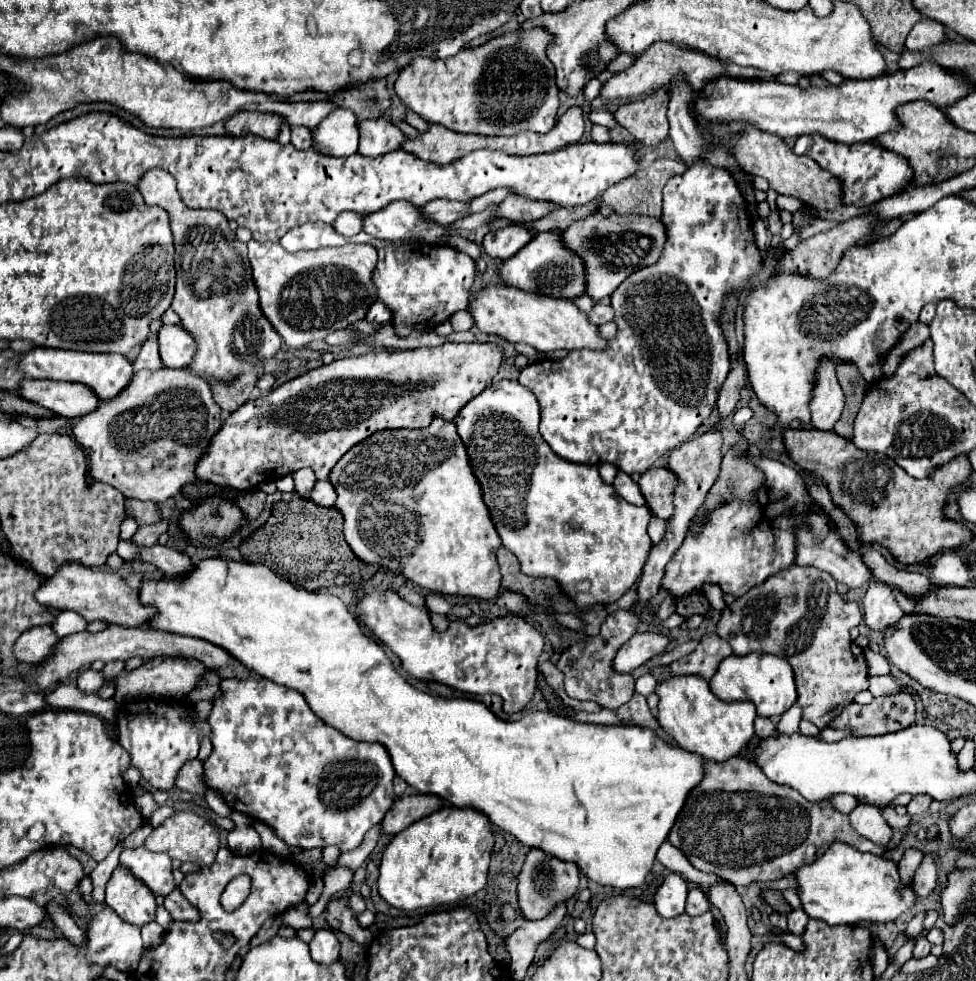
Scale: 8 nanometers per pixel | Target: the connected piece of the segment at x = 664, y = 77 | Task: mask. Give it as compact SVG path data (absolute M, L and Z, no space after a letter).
M656 42L654 46L650 46L646 52L642 52L634 64L618 74L614 74L608 82L602 84L600 96L604 100L614 100L614 98L624 98L624 100L632 100L638 98L650 90L658 90L662 86L670 86L672 78L676 74L682 74L684 80L690 84L690 88L694 92L702 90L710 80L718 80L718 76L726 76L726 70L722 66L720 60L714 60L712 56L706 56L704 52L698 50L688 50L688 48L680 48L678 44L670 44L670 42Z

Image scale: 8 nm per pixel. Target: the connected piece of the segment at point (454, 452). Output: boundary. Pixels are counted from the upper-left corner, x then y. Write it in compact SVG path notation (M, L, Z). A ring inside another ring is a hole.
M436 418L422 430L380 430L350 448L350 452L338 460L328 480L338 494L334 506L344 516L346 542L362 562L378 564L392 574L402 574L416 586L440 594L498 596L500 570L496 550L502 542L490 520L480 484L454 422Z

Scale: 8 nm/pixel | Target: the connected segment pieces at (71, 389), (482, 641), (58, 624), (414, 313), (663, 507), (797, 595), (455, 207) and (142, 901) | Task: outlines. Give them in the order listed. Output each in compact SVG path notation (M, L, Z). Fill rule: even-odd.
M22 380L16 390L22 398L36 402L58 416L82 418L98 406L98 398L90 388L76 382L54 382L54 380Z
M386 590L386 592L364 596L358 602L358 618L372 630L372 634L380 642L384 642L400 658L404 670L418 680L440 682L466 694L498 694L504 700L502 708L508 714L520 712L534 698L536 678L538 678L536 662L542 654L544 638L520 616L506 614L506 616L498 616L494 620L482 622L478 626L468 626L462 620L450 620L446 632L434 632L430 622L430 612L426 608L408 604L394 590Z
M58 612L56 616L56 622L52 624L52 630L62 638L62 636L70 636L70 634L76 634L76 632L82 632L86 630L86 620L78 614L78 612Z
M396 244L392 248L380 250L374 282L378 288L378 300L382 300L394 312L392 326L396 334L408 336L414 330L434 330L454 312L466 310L474 276L474 260L452 246L426 244L426 250L410 250L408 244Z
M650 468L642 474L638 486L650 512L662 520L668 520L674 514L672 492L674 492L676 476L668 472L668 468Z
M792 566L780 574L774 574L764 584L748 590L732 606L720 614L720 636L730 642L734 654L746 656L750 652L768 652L782 656L790 662L796 674L798 704L802 706L804 720L810 720L820 730L824 730L854 696L862 690L868 690L868 666L864 650L850 640L850 628L858 626L862 620L860 608L856 602L846 602L836 592L836 580L812 566Z
M432 200L430 204L422 206L422 214L426 216L426 220L434 220L436 224L448 226L458 218L464 218L464 212L468 204L460 204L460 202L452 202L452 200Z
M116 868L108 888L106 904L126 922L142 928L156 916L156 898L150 890L138 882L126 868Z

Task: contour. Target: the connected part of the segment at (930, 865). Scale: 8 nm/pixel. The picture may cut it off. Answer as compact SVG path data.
M926 858L920 868L914 874L912 886L918 896L928 896L936 888L936 862L932 858Z

